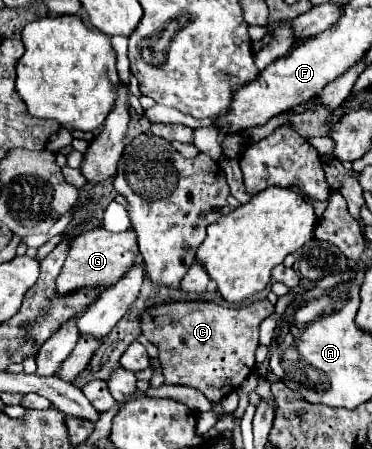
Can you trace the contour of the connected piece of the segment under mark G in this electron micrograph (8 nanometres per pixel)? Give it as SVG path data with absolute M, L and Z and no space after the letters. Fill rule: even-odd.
M94 228L76 234L68 240L68 258L62 266L60 276L56 278L56 292L60 296L74 294L82 288L98 288L98 286L110 286L128 272L128 266L136 262L138 246L136 246L136 234L134 230L126 230L120 234L108 232L104 228Z

